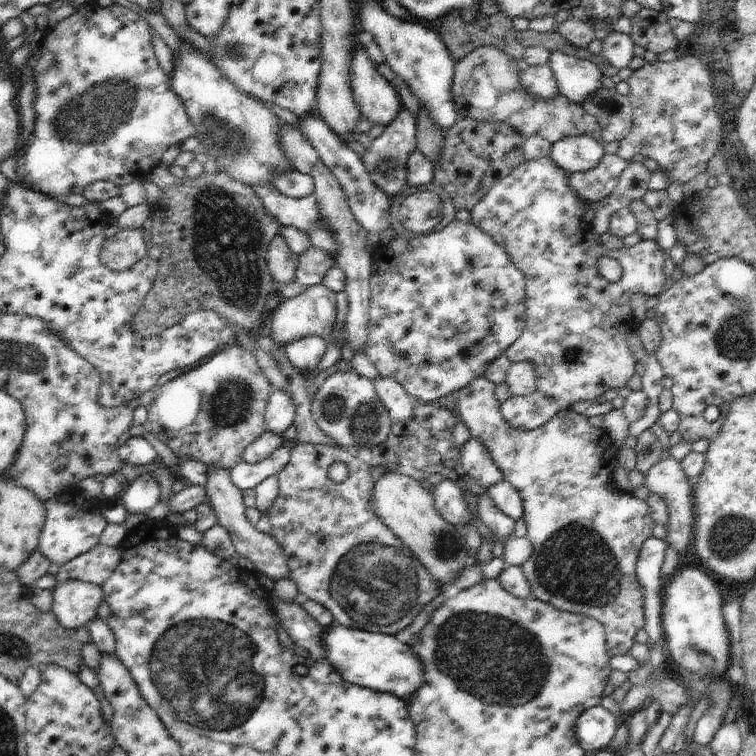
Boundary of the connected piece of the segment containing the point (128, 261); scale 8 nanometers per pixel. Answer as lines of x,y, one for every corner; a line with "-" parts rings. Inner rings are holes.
123,228
115,236
105,240
103,246
103,260
105,266
111,270
129,270
141,258
147,256
143,228

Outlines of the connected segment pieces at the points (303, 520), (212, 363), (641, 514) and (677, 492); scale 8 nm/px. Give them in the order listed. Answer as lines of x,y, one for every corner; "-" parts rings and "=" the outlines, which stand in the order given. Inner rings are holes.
299,444
291,450
289,462
277,474
277,482
279,494
267,512
271,524
269,536
277,542
281,554
287,558
287,574
289,580
295,582
301,600
307,598
321,604
339,626
393,636
405,630
423,612
423,608
439,596
439,582
433,580
417,562
417,558
399,542
399,538
395,538
393,532
375,518
375,506
371,502
375,480
369,464
349,456
339,446
331,448
319,444
-
333,464
347,466
349,474
341,484
335,484
327,478
327,470
=
237,340
217,350
213,358
197,366
195,370
189,370
177,378
173,376
173,380
163,384
155,392
157,394
147,408
147,422
143,428
155,434
157,440
163,442
181,462
197,460
207,468
219,466
219,470
231,470
239,462
243,462
243,450
265,432
265,410
273,388
263,376
263,370
259,370
257,354
253,352
253,348
247,348
241,340
=
477,378
457,392
455,414
459,422
465,424
469,438
485,446
503,480
509,482
521,498
521,520
525,522
527,538
533,548
531,556
521,564
521,572
533,598
553,604
559,612
581,614
601,622
607,634
605,652
609,658
627,656
635,644
635,634
645,626
645,592
637,580
635,564
641,544
651,536
655,522
651,520
647,502
641,502
631,492
619,492
611,482
611,474
617,470
615,460
619,448
601,428
589,426
589,418
575,414
571,408
559,410
547,424
535,430
513,430
499,414
495,386
485,378
=
663,456
663,460
659,460
657,464
653,464
643,476
645,476
643,486
651,494
657,494
665,502
665,506
669,508
669,524
667,524
665,542
683,558
685,546
691,542
691,536
693,536
693,504
695,504
693,482
687,480
685,472
681,470
681,464
675,458
667,458
667,456

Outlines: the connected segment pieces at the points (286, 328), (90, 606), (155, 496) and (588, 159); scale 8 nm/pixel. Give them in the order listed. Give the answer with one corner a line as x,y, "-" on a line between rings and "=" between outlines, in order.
317,284
317,286
305,288
299,296
283,302
271,314
271,338
273,338
273,344
285,344
285,346
303,336
329,338
335,322
337,322
337,294
327,290
323,284
=
81,580
57,582
53,588
53,600
55,600
53,614
57,616
59,624
65,626
67,630
83,626
87,628
89,622
97,618
99,604
103,602
105,594
107,590
97,584
=
139,476
133,484
129,484
127,492
121,496
121,504
127,510
127,514
149,514
149,510
159,504
161,488
159,484
149,476
=
591,136
563,138
551,146
547,156
567,174
583,174
593,170
605,156
601,146
603,144

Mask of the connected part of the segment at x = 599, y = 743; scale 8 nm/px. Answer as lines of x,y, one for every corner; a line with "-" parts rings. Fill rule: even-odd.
593,706
585,710
577,722
575,722
575,736
577,736
577,746
581,746
583,752
597,754
599,750
609,746
609,740
613,740
617,732
617,718
603,706

